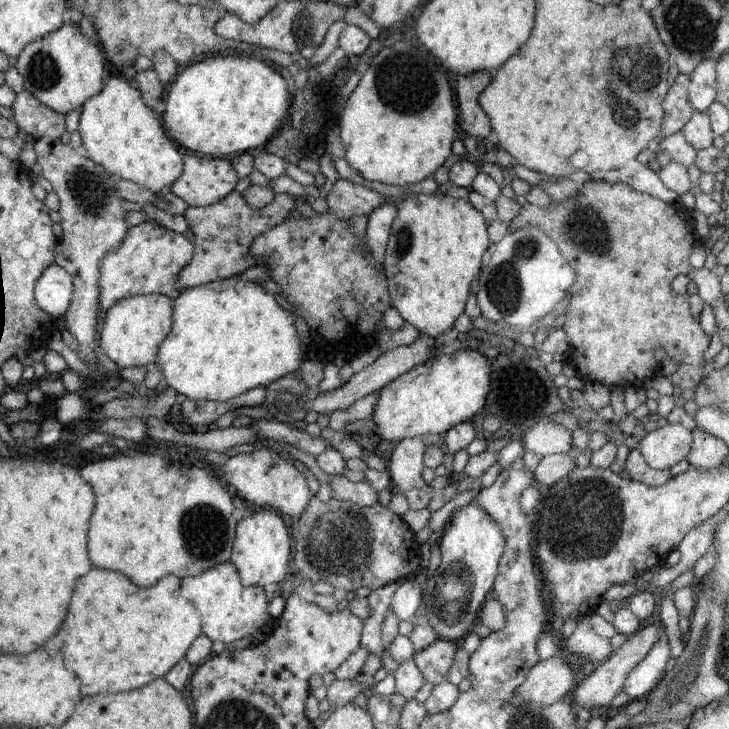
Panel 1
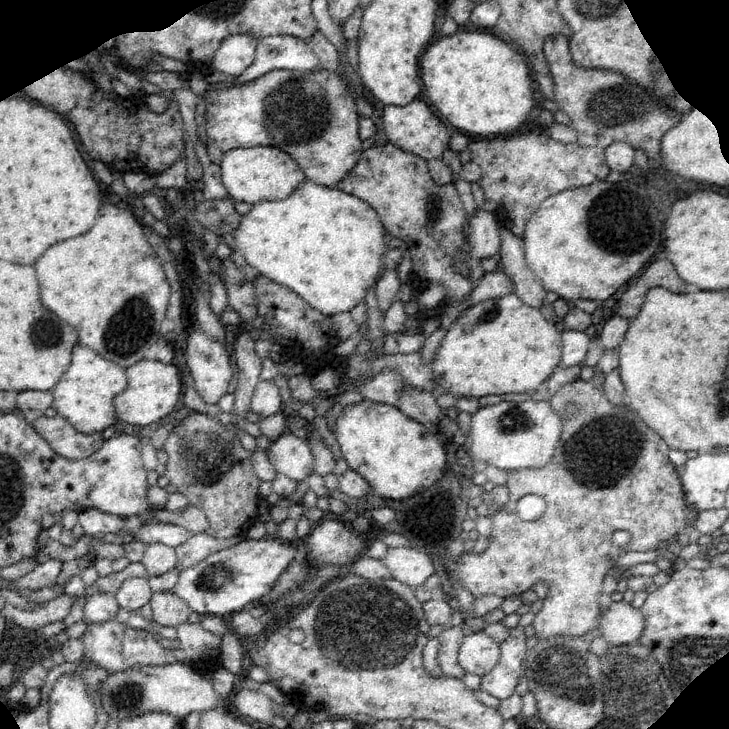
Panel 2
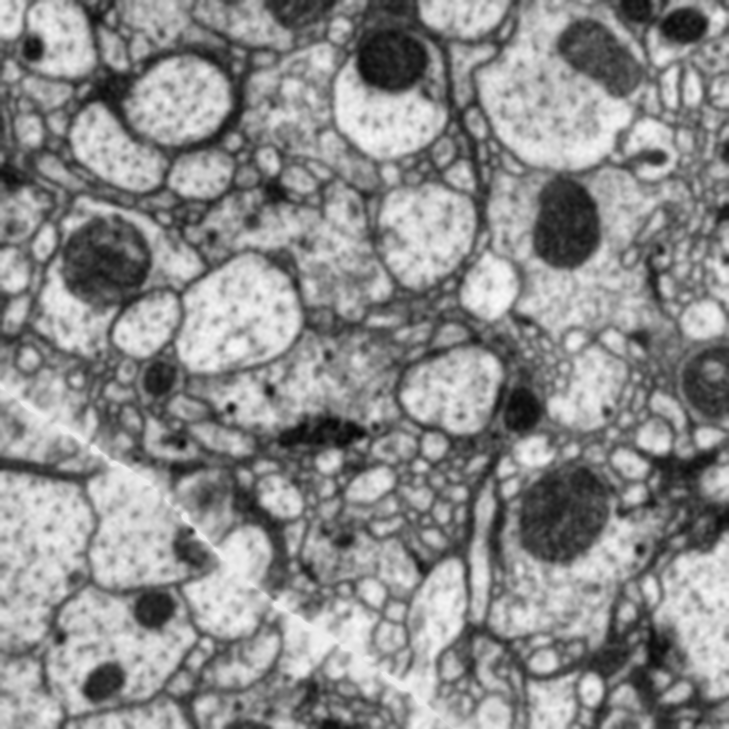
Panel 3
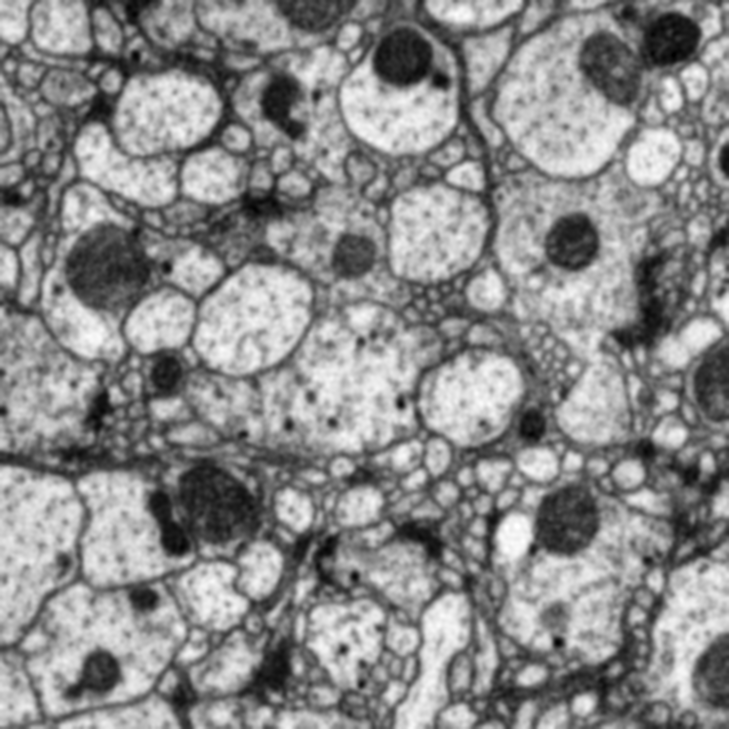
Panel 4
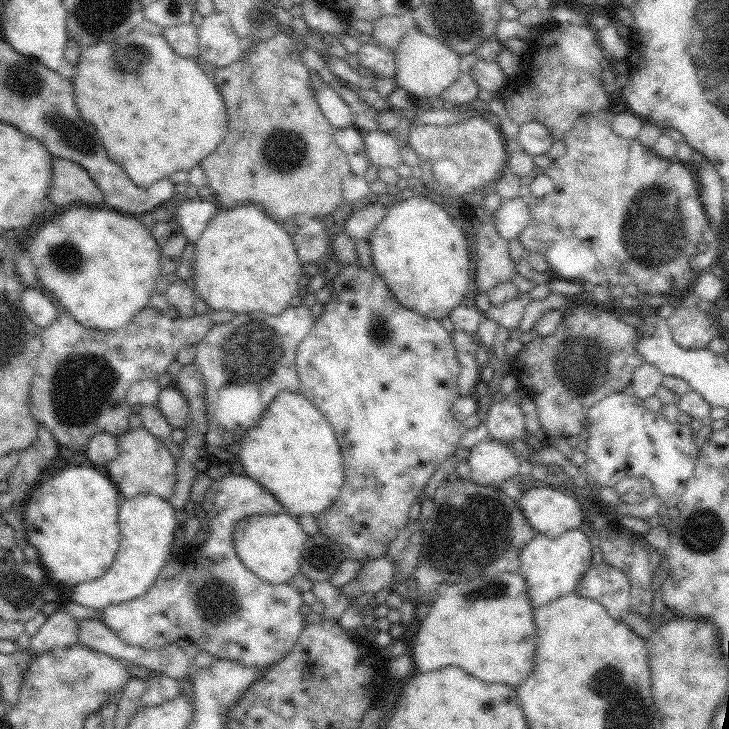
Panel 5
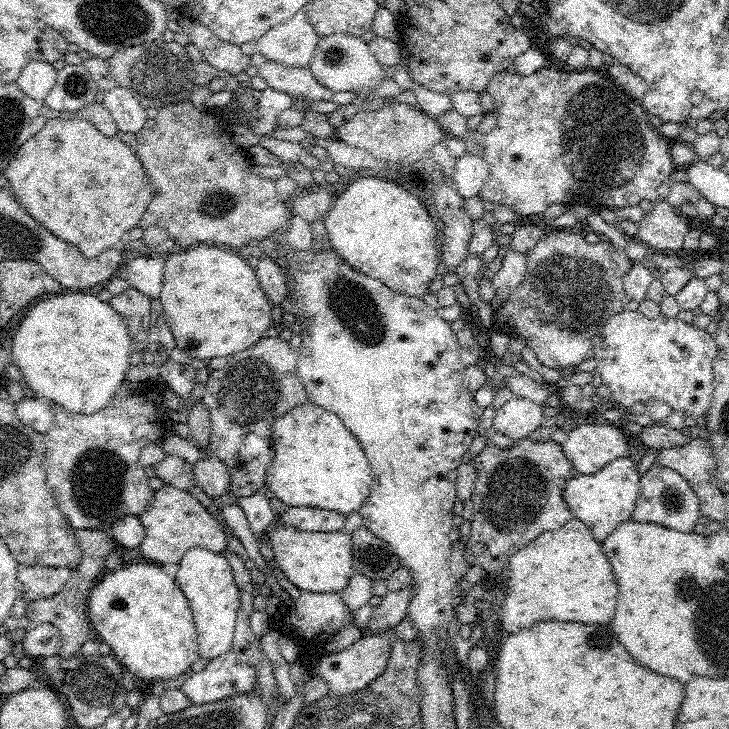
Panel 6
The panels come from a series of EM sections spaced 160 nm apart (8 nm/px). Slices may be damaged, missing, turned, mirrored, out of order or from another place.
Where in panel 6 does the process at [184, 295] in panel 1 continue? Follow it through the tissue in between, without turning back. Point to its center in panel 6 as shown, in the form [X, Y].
[316, 461]

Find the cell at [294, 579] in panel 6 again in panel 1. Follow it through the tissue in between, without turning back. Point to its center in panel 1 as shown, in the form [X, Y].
[131, 336]

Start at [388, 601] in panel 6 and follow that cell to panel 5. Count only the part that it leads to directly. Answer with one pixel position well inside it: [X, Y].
[373, 577]

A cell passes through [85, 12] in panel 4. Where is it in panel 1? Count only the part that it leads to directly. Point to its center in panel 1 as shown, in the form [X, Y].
[62, 70]

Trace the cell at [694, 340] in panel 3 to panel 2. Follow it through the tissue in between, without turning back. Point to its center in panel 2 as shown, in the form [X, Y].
[620, 623]

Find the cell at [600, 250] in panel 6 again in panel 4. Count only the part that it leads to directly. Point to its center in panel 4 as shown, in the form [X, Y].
[404, 571]

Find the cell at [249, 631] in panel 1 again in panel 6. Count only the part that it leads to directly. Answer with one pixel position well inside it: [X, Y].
[600, 499]

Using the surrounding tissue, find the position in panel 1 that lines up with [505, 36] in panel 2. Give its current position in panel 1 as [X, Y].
[186, 55]

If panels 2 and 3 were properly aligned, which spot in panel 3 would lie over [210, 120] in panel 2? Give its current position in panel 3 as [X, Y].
[67, 336]

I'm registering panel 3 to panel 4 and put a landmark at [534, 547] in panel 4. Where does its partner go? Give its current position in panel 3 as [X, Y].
[525, 541]

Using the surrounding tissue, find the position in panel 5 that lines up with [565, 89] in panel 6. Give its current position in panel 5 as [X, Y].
[641, 166]

